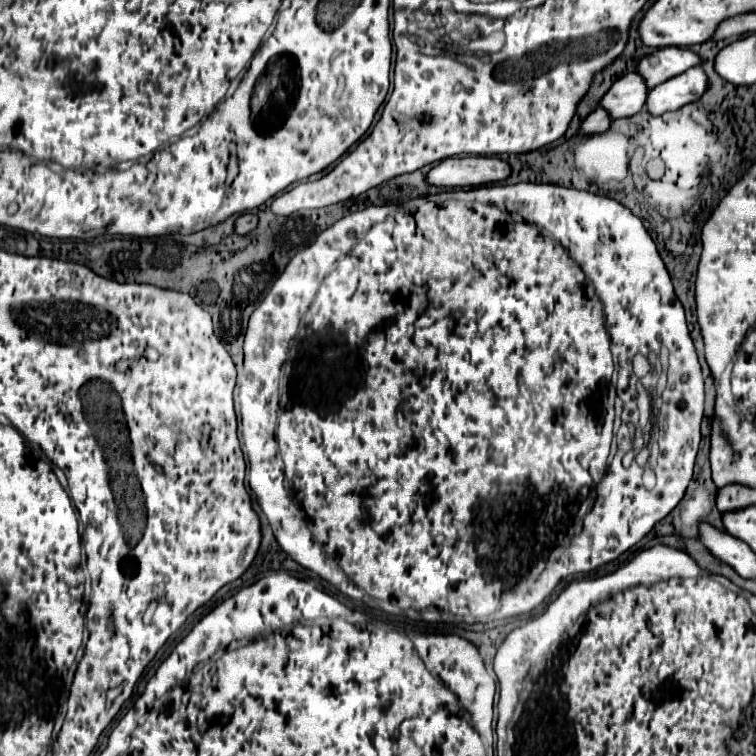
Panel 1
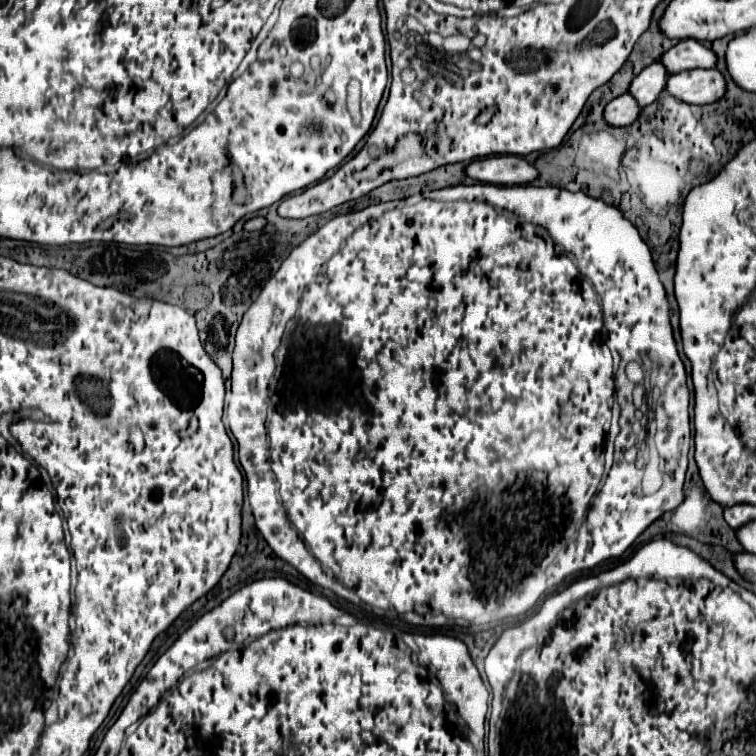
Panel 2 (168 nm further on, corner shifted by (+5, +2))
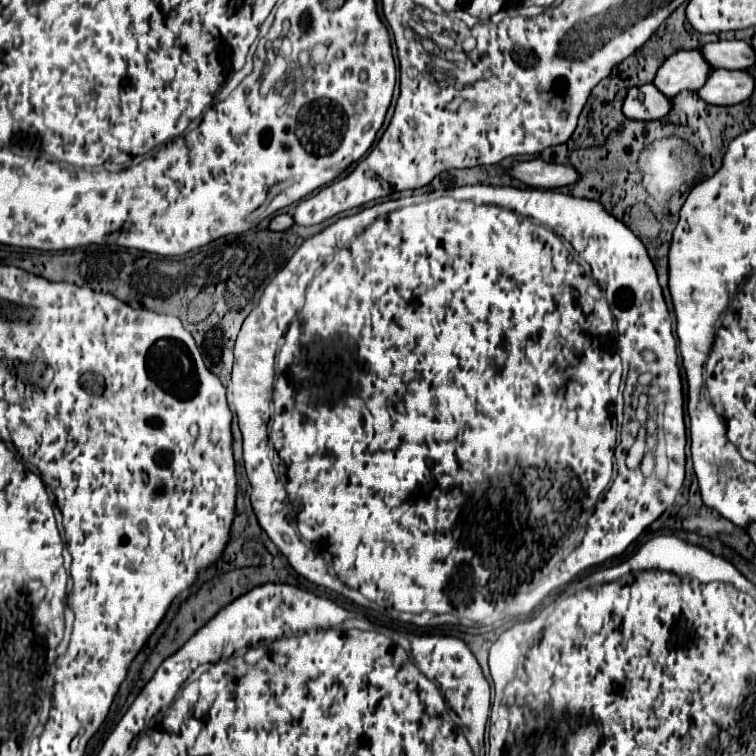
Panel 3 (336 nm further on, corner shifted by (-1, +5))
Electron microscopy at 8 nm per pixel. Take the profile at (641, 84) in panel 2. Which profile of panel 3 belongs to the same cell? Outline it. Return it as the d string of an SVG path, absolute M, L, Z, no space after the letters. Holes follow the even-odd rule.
M700 49L678 51L670 55L658 69L654 85L666 97L676 97L680 91L698 91L704 87L704 81L708 79L708 73L712 73L712 69L714 67L704 61Z

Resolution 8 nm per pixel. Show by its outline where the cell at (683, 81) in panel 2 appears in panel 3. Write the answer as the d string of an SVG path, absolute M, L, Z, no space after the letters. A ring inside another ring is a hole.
M714 69L698 95L712 105L736 105L752 95L754 77L748 71Z

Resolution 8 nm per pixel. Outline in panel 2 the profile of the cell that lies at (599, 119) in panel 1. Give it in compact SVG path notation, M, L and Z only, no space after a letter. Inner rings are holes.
M622 94L614 98L606 108L604 108L604 120L610 126L628 126L632 124L640 114L640 106L630 94Z

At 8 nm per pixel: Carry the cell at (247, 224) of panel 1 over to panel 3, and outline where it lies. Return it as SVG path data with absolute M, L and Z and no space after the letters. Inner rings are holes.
M288 213L276 215L276 217L270 221L270 229L272 229L272 231L286 231L286 229L290 229L292 225L294 225L294 219L292 219L292 215L288 215Z

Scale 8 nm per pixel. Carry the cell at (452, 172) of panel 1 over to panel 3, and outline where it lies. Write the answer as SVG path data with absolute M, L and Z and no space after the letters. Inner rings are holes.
M542 159L516 163L512 175L530 187L544 187L544 189L574 185L580 179L578 171L572 165L556 165L546 163Z

